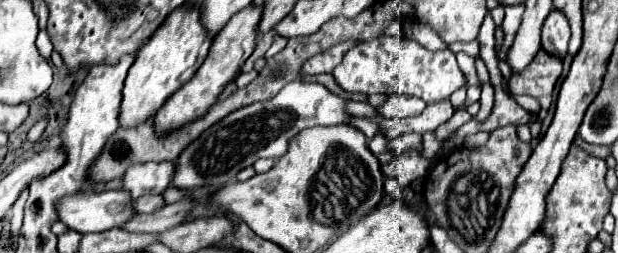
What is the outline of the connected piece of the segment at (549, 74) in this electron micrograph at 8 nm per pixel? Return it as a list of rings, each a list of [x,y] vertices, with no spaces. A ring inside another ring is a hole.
[[[543,47],[533,57],[533,63],[525,71],[513,71],[507,85],[513,95],[529,95],[539,101],[543,109],[549,109],[553,87],[563,71],[563,59],[549,55]]]

